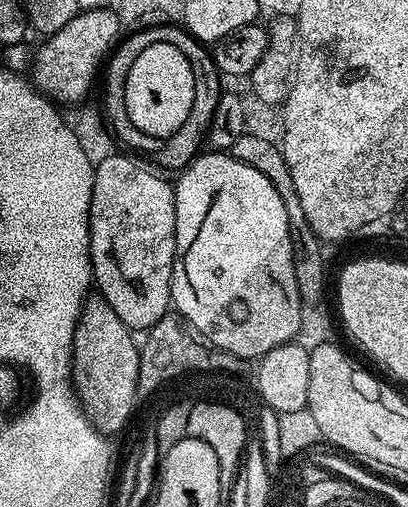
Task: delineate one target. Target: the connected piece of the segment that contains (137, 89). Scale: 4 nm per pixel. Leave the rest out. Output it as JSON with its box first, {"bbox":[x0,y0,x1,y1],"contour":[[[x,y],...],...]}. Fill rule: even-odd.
{"bbox":[125,44,193,134],"contour":[[[149,44],[134,61],[125,80],[125,108],[131,117],[151,134],[167,134],[185,123],[192,103],[193,73],[184,53],[173,44]]]}

